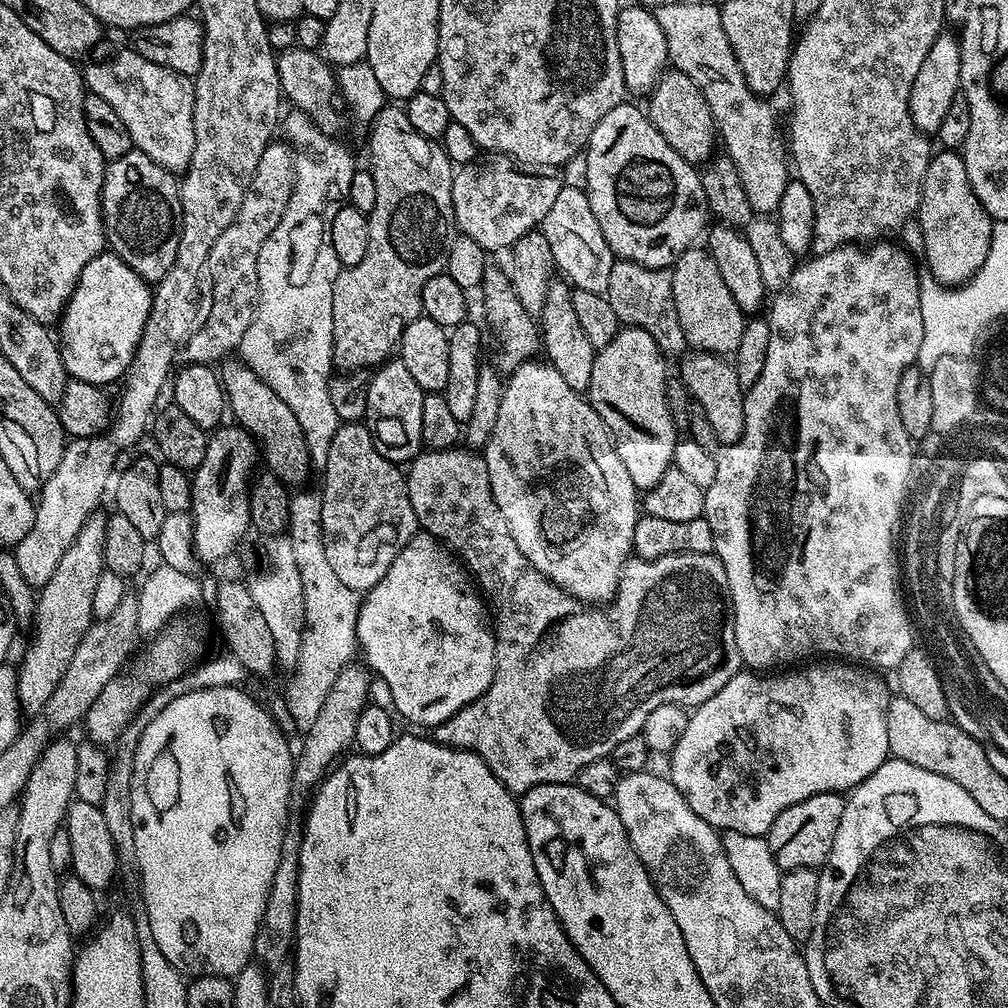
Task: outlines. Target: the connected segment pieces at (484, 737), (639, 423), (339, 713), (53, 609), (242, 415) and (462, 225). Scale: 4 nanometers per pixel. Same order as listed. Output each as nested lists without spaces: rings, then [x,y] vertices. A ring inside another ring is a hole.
[[[463,447],[447,448],[446,450],[421,451],[420,455],[407,465],[406,479],[410,506],[414,506],[417,525],[423,531],[436,537],[441,544],[447,546],[466,565],[467,571],[474,577],[479,591],[486,597],[487,603],[496,607],[494,612],[494,635],[496,638],[496,669],[490,686],[474,702],[462,706],[446,722],[435,725],[434,739],[436,743],[447,748],[457,748],[463,752],[472,752],[506,786],[506,790],[513,794],[523,794],[534,786],[543,784],[567,784],[575,781],[583,768],[590,766],[590,762],[611,757],[614,746],[618,742],[626,742],[626,738],[641,735],[646,714],[650,714],[657,706],[680,704],[682,707],[694,710],[702,702],[714,698],[730,678],[734,678],[742,670],[742,661],[738,642],[734,642],[734,618],[732,617],[732,599],[728,593],[726,582],[726,566],[712,552],[706,554],[674,554],[657,560],[642,560],[629,558],[620,572],[620,586],[611,602],[603,606],[589,606],[582,600],[576,600],[562,590],[554,582],[550,582],[518,550],[518,542],[514,542],[514,534],[510,534],[510,526],[506,526],[506,518],[502,518],[502,510],[498,510],[498,502],[494,502],[494,494],[490,490],[490,474],[486,470],[483,455],[475,451],[465,450]]]
[[[621,327],[620,333],[610,342],[610,346],[599,349],[594,358],[594,370],[590,374],[590,386],[586,399],[592,409],[602,418],[602,422],[612,435],[612,445],[618,450],[618,458],[626,465],[637,490],[647,490],[658,486],[662,474],[673,467],[672,455],[676,449],[678,429],[666,402],[666,382],[670,369],[666,365],[666,357],[660,348],[641,328]]]
[[[353,662],[340,671],[338,678],[334,678],[334,686],[330,686],[330,694],[326,694],[326,702],[322,702],[322,710],[319,711],[318,718],[314,718],[314,726],[303,733],[304,745],[298,748],[298,755],[294,760],[292,782],[297,793],[311,793],[328,775],[333,765],[353,747],[358,718],[370,702],[368,676],[370,677],[370,672],[367,667]]]
[[[103,515],[89,516],[82,530],[78,530],[78,538],[70,544],[70,550],[62,554],[62,562],[58,562],[58,570],[54,570],[50,582],[39,589],[32,645],[25,650],[24,661],[18,664],[16,674],[18,698],[25,713],[38,713],[46,702],[50,702],[58,682],[62,682],[66,666],[70,666],[70,658],[74,658],[74,650],[78,650],[78,642],[82,642],[85,634],[92,629],[94,589],[98,586],[98,578],[106,570],[104,543],[107,525]]]
[[[228,358],[219,365],[220,383],[224,385],[226,408],[237,425],[245,428],[256,441],[262,460],[268,463],[267,471],[276,476],[286,486],[300,486],[308,476],[308,468],[312,464],[310,454],[306,450],[306,438],[302,434],[302,426],[298,426],[298,418],[294,418],[294,410],[254,374],[239,359]]]
[[[489,155],[455,169],[452,178],[452,205],[455,227],[459,235],[474,238],[485,252],[495,254],[499,248],[511,249],[522,234],[539,229],[554,198],[558,198],[561,185],[552,180],[543,180],[543,175],[533,174],[517,166],[507,156]]]

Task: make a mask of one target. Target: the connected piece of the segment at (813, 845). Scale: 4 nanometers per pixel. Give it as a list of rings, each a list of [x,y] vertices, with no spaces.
[[[823,792],[814,794],[778,814],[774,818],[774,826],[766,833],[770,850],[774,854],[774,862],[784,872],[795,868],[819,869],[828,860],[830,850],[834,846],[834,834],[838,834],[838,826],[842,822],[845,797],[839,792]]]

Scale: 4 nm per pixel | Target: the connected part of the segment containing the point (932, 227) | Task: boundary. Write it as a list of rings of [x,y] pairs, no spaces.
[[[937,151],[926,166],[919,220],[920,236],[924,239],[924,260],[937,285],[965,284],[982,266],[982,262],[986,262],[994,221],[982,202],[978,202],[978,194],[974,194],[970,178],[966,178],[966,162],[959,151]]]

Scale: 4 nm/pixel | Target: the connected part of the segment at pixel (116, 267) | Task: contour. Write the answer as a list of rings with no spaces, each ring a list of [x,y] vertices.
[[[111,250],[99,252],[90,262],[86,262],[86,270],[78,278],[74,286],[74,294],[68,299],[68,305],[58,321],[58,343],[62,362],[66,366],[69,377],[73,380],[107,386],[121,379],[132,365],[134,354],[138,350],[138,342],[142,338],[142,330],[146,326],[146,318],[150,316],[153,289],[149,281],[144,280],[122,258],[118,258]]]

